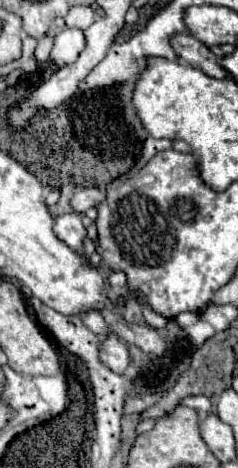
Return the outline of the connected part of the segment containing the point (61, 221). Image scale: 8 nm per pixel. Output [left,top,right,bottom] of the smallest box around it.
[53,213,87,251]

